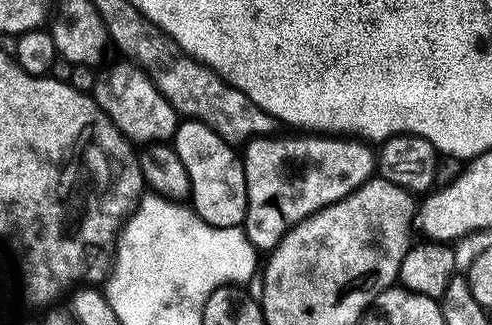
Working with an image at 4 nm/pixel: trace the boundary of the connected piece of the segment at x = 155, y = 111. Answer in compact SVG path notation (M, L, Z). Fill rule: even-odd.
M133 62L114 64L106 72L106 77L95 83L92 93L98 105L108 114L108 118L135 146L173 141L180 123L178 111L160 94L160 90L150 80L150 75Z

